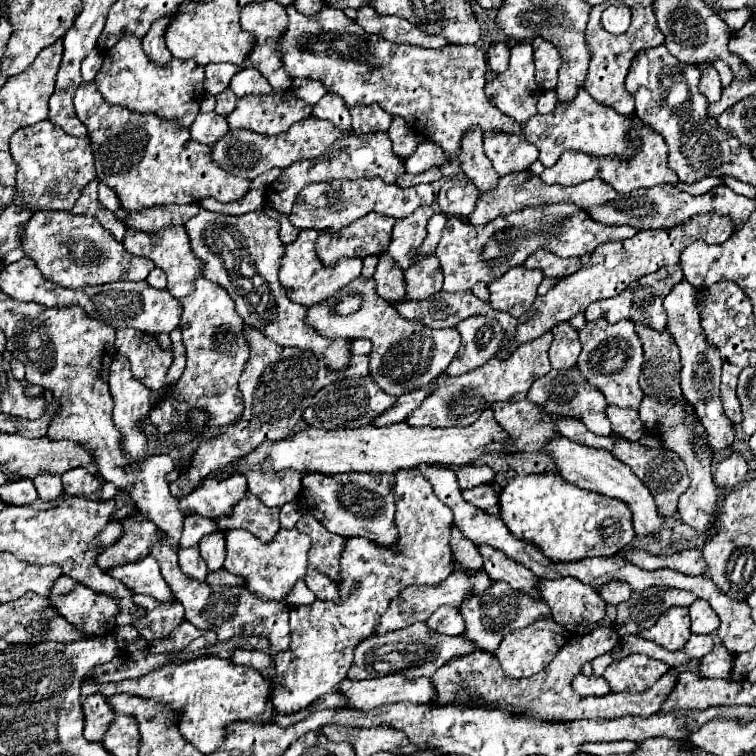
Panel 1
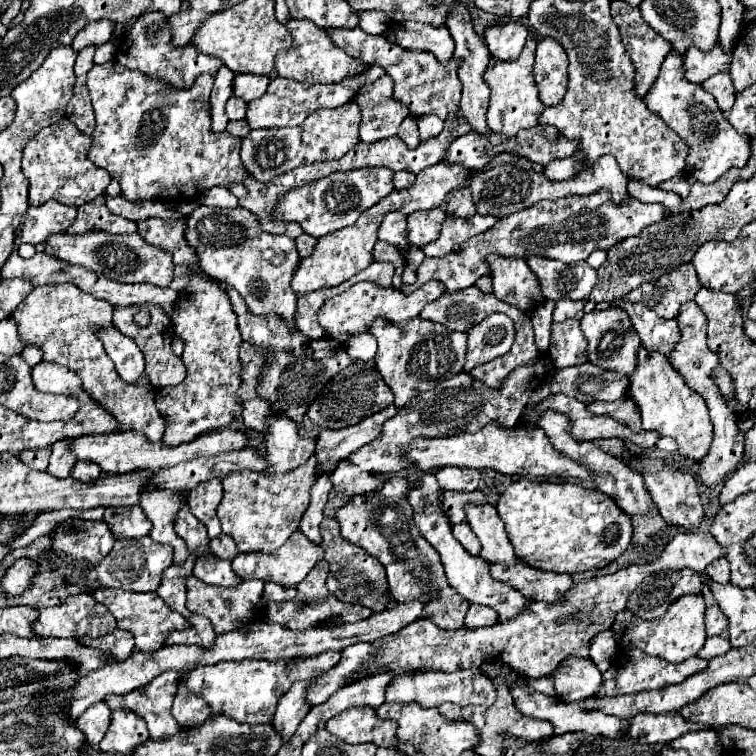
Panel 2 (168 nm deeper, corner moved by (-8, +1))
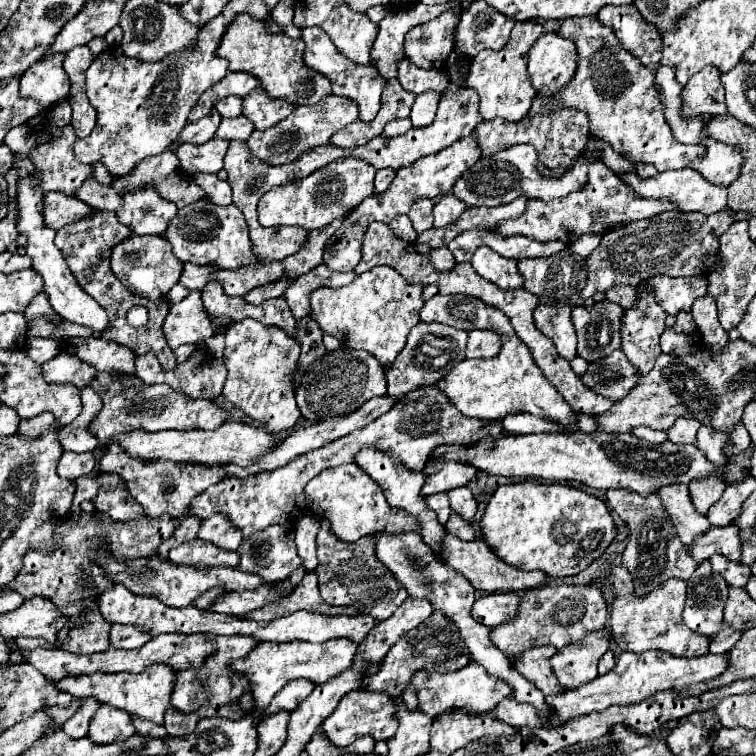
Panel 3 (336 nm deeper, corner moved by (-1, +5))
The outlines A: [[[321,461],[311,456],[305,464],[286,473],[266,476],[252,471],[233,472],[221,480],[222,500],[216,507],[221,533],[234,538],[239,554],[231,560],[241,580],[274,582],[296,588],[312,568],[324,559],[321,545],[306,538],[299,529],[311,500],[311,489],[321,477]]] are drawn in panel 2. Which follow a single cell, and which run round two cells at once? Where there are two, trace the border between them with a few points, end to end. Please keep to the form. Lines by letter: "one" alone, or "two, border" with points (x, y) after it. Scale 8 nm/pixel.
A: two, border (299, 529), (275, 551), (270, 553), (255, 551), (239, 553)

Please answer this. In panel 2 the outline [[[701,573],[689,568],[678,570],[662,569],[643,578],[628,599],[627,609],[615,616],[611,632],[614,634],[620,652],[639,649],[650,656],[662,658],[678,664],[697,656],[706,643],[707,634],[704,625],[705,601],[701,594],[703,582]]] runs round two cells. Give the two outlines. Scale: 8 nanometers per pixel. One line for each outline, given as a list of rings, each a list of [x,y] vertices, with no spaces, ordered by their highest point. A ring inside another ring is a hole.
[[[689,568],[656,571],[640,581],[628,599],[627,610],[644,620],[657,620],[679,596],[701,593],[701,575]]]
[[[684,594],[674,600],[666,609],[665,614],[657,620],[644,620],[627,609],[618,612],[611,632],[614,634],[620,652],[639,649],[650,656],[678,664],[697,656],[698,651],[701,651],[706,643],[704,620],[705,601],[702,594]]]

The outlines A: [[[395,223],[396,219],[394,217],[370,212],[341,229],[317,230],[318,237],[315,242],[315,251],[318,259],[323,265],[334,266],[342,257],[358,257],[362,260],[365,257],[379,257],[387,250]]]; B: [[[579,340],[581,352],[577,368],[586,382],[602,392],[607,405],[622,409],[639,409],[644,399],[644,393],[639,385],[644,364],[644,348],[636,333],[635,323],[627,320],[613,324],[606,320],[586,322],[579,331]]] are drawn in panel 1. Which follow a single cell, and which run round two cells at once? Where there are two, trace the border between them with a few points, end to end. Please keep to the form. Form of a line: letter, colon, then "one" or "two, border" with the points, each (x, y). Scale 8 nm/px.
A: one
B: one

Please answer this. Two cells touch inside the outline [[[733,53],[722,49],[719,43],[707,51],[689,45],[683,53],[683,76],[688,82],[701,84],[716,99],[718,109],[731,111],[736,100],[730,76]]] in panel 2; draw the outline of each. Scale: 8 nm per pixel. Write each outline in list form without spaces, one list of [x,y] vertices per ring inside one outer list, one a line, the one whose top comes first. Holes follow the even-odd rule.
[[[719,43],[707,51],[689,45],[683,53],[683,76],[688,82],[701,84],[719,72],[730,72],[733,53],[722,49]]]
[[[719,72],[703,80],[701,86],[716,99],[718,109],[729,112],[734,107],[735,89],[729,72]]]

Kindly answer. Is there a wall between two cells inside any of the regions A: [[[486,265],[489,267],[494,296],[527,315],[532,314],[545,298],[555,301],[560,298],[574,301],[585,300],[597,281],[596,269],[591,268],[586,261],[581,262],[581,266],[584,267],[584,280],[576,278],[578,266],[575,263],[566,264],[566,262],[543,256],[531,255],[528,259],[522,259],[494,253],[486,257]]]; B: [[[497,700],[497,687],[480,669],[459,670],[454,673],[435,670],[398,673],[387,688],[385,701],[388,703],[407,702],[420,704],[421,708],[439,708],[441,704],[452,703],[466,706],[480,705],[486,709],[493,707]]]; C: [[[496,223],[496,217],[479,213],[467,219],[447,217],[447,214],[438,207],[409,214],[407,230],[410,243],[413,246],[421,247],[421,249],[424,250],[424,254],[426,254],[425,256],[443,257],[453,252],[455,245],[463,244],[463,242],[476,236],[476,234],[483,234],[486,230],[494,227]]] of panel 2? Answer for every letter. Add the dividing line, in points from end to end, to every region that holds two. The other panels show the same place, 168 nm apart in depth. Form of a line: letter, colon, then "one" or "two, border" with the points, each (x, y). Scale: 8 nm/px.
A: two, border (525, 259), (527, 267), (535, 275), (544, 298)
B: one
C: two, border (446, 216), (441, 223), (441, 229), (437, 238), (425, 243), (421, 247)

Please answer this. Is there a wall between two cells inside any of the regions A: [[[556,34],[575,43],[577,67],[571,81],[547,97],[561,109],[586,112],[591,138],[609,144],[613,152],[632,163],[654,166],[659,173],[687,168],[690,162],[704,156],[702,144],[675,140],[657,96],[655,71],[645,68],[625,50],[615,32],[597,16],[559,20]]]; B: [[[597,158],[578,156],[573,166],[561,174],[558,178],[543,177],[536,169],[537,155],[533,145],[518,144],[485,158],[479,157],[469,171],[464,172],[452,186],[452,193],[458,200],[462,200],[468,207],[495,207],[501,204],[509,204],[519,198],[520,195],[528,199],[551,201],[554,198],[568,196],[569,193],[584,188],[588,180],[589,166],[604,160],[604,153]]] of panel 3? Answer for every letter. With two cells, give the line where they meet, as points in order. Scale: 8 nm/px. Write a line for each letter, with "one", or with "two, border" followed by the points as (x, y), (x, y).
A: one
B: one

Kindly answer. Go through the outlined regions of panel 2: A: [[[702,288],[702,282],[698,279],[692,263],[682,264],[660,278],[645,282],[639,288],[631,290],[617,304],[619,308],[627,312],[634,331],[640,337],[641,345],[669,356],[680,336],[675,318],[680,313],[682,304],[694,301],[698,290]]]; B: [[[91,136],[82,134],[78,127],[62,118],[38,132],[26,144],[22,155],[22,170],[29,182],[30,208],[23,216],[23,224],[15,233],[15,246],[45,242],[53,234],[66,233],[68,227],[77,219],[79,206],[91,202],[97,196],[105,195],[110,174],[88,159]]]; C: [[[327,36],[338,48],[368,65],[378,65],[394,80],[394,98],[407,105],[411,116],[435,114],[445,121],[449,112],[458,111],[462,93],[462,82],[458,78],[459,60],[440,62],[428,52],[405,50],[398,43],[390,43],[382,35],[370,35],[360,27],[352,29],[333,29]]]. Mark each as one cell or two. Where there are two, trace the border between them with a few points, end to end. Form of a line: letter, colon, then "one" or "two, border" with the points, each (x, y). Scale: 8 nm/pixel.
A: two, border (623, 299), (644, 303), (663, 318), (674, 319)
B: two, border (30, 207), (49, 200), (60, 201), (77, 207)
C: one

